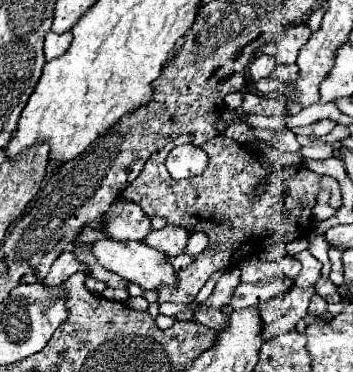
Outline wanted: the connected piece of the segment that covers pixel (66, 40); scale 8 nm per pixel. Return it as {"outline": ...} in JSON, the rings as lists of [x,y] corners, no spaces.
{"outline":[[[49,31],[49,33],[45,35],[45,59],[47,59],[47,61],[51,61],[51,59],[55,59],[55,57],[63,55],[63,53],[69,49],[71,39],[73,39],[71,31],[61,33],[61,35],[57,35],[57,33]]]}

